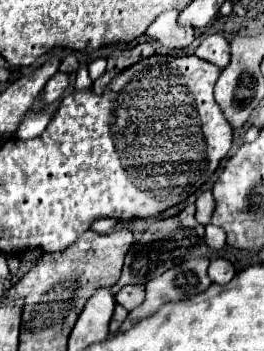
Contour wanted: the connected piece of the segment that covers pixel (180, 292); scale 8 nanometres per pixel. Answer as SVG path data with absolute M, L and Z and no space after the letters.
M191 259L185 261L185 265L177 265L163 275L151 279L147 283L147 295L143 301L143 307L137 307L129 312L119 330L129 330L135 323L139 323L143 317L153 315L163 303L167 301L185 301L191 299L203 291L209 289L211 279L207 275L209 259Z

